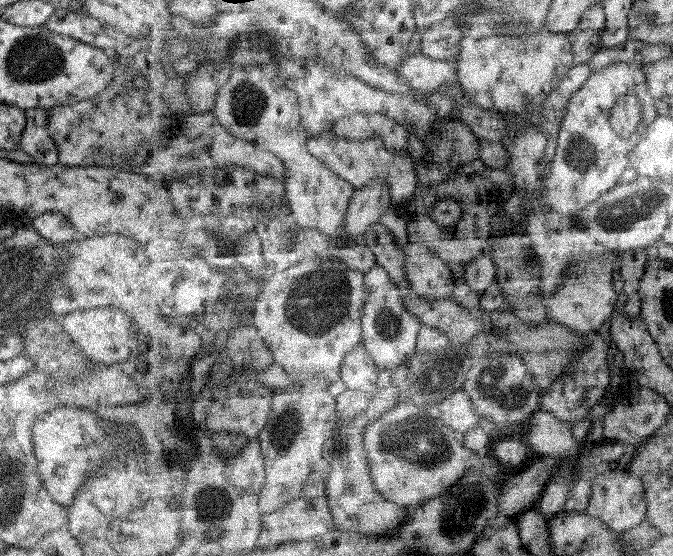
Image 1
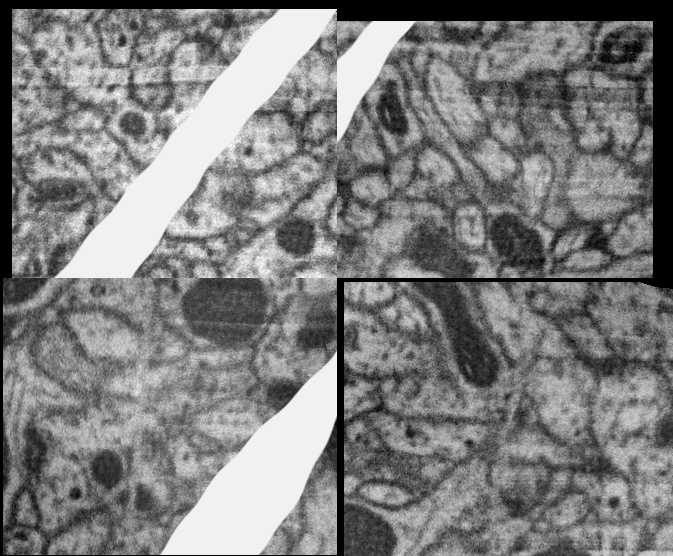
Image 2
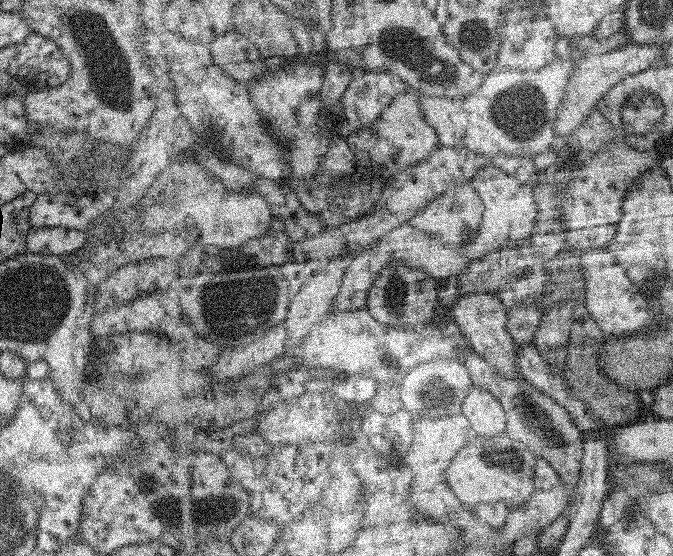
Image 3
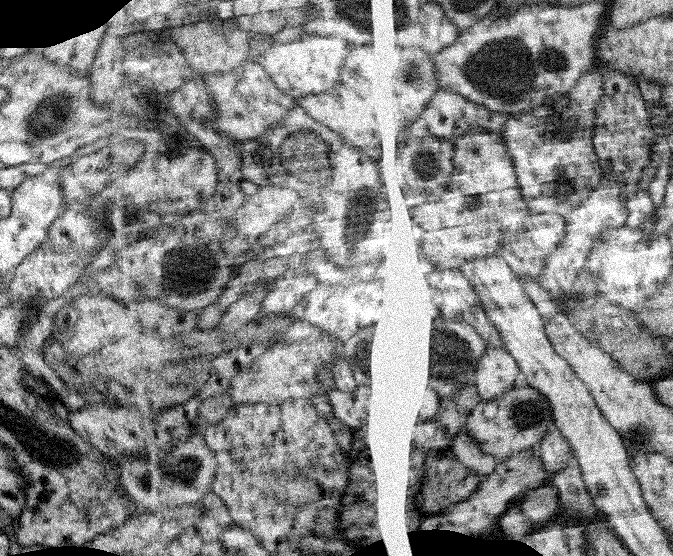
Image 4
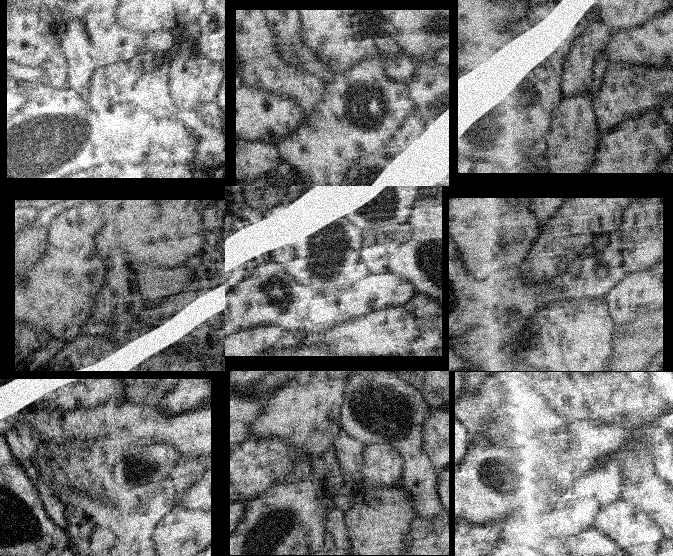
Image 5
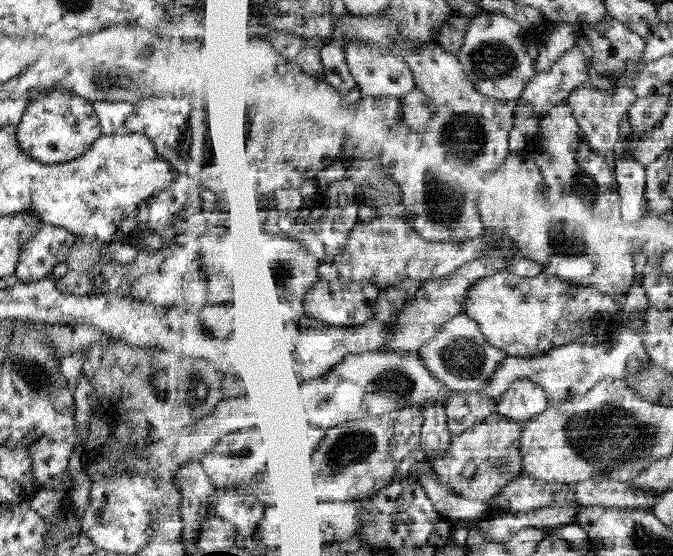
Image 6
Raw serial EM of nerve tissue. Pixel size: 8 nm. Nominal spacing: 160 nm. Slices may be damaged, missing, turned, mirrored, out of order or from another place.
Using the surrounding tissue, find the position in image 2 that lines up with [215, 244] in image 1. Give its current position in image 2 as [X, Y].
[551, 534]

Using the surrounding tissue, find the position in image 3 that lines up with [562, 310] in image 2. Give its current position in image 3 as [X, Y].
[198, 24]

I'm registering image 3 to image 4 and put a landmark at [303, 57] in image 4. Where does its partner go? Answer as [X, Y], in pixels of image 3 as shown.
[346, 96]

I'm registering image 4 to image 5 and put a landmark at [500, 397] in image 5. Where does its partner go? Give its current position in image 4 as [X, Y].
[548, 340]

